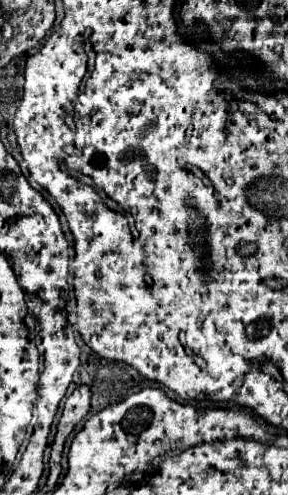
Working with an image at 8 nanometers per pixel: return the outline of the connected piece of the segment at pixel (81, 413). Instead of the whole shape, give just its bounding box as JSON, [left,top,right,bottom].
[51,385,91,479]

